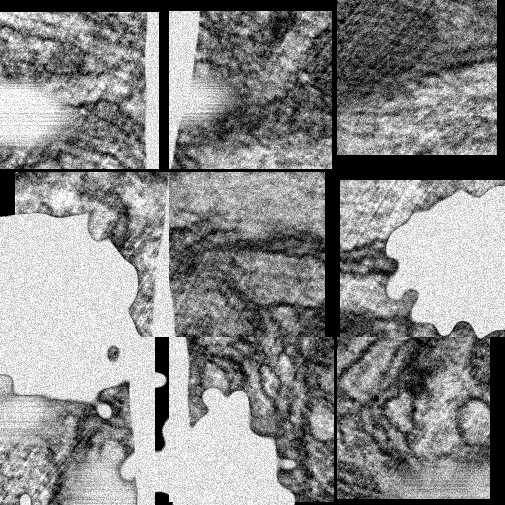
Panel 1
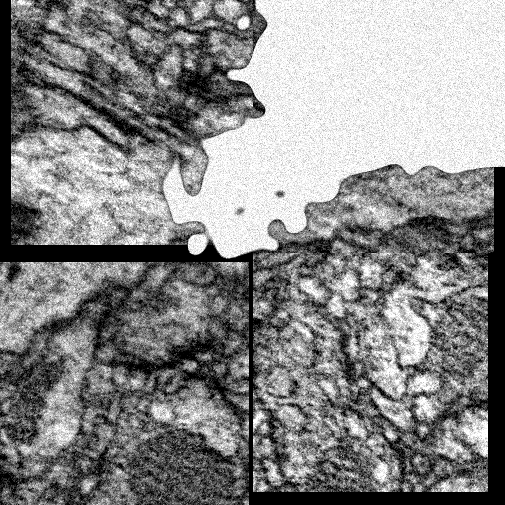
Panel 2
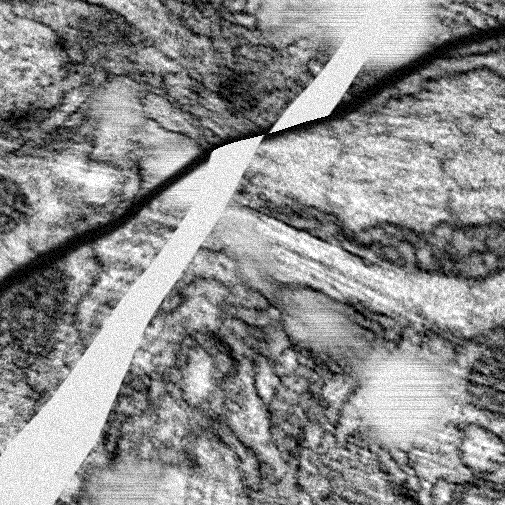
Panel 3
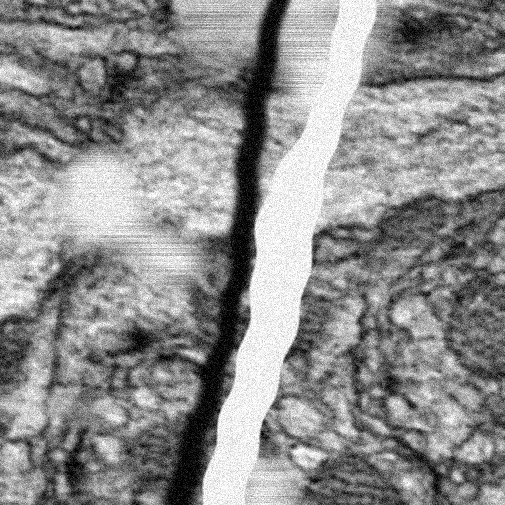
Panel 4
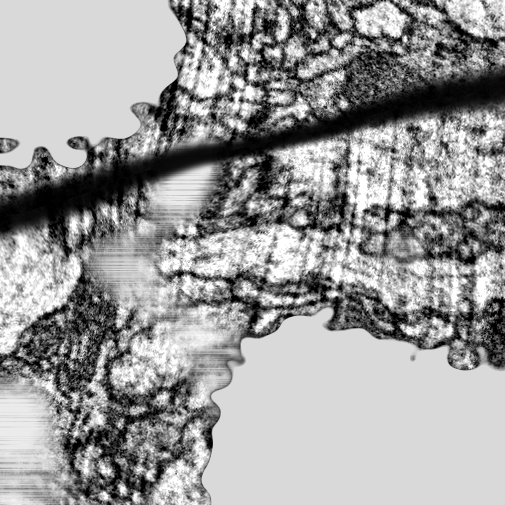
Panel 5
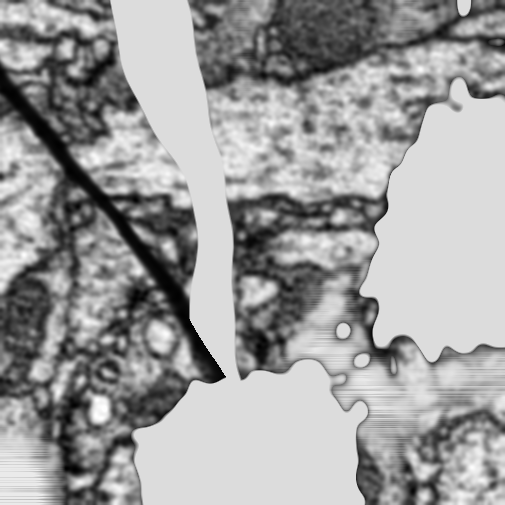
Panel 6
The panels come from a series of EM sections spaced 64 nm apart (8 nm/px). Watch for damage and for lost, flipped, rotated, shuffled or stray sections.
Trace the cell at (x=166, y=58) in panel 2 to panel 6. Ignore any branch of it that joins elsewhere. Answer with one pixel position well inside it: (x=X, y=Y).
(x=77, y=72)

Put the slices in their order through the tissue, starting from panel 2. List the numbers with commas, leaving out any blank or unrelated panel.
2, 4, 6, 1, 3, 5

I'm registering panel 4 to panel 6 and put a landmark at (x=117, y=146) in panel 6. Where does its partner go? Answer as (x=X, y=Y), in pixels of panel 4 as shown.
(x=141, y=163)

